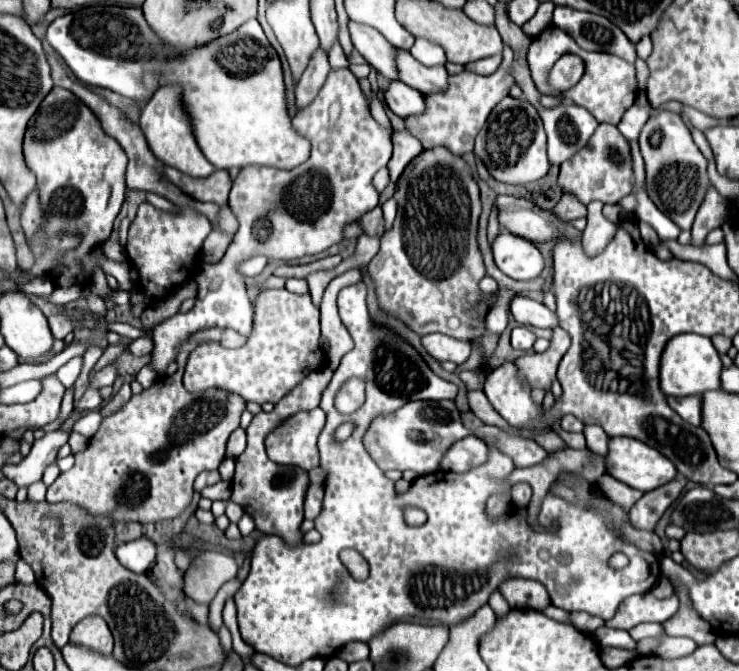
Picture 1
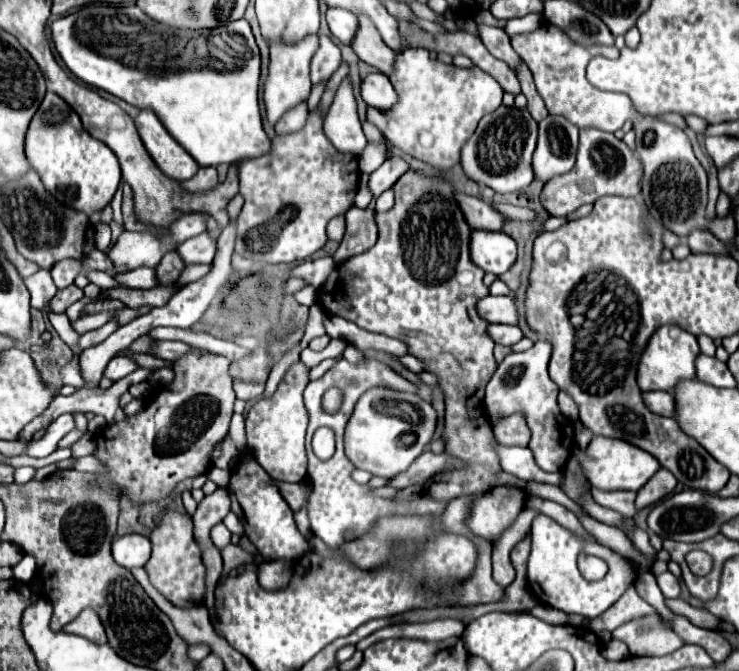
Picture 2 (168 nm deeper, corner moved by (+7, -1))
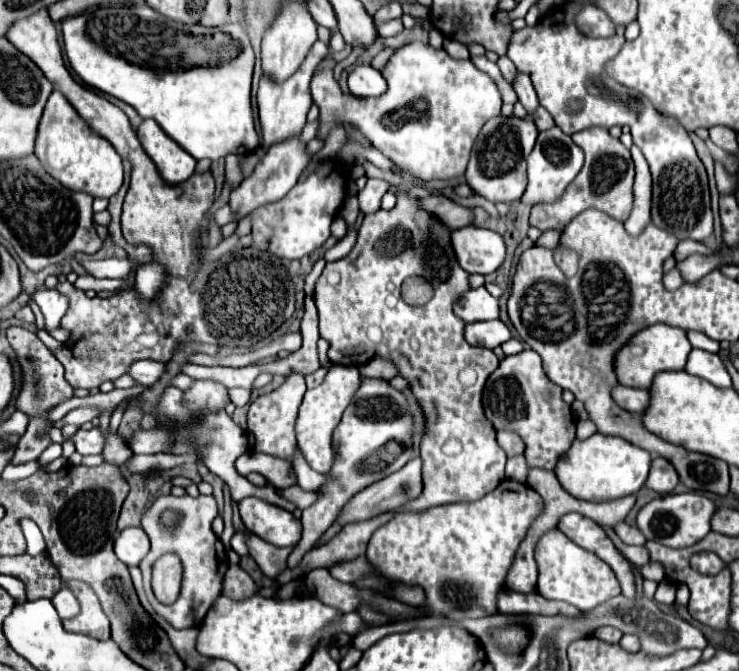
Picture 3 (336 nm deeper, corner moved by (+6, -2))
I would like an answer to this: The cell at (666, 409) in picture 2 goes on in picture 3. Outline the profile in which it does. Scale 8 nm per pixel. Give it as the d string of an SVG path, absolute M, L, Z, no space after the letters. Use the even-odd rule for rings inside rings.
M617 384L611 390L611 396L613 396L615 404L619 404L623 410L627 410L631 414L641 414L641 410L645 410L649 404L649 392L641 390L641 388L629 388L629 386Z

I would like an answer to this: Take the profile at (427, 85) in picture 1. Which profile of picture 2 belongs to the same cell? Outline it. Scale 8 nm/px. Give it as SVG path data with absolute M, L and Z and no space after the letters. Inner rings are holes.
M358 17L358 21L360 21L360 31L352 43L352 49L364 63L376 67L380 73L390 77L394 71L396 51L384 45L380 33L376 33L376 27L366 17Z

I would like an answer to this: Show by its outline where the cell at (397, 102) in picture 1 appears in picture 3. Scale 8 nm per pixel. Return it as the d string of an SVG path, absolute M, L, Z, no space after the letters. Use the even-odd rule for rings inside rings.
M369 64L355 66L349 72L349 90L355 96L381 96L381 92L385 92L385 86L387 82L381 72Z

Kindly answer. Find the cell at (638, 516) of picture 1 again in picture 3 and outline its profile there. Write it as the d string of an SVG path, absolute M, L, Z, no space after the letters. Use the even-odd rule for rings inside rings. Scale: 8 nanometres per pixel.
M655 458L651 464L649 478L647 478L647 486L659 494L669 494L669 492L673 492L677 482L679 482L679 476L677 476L677 470L673 468L673 464L665 458Z

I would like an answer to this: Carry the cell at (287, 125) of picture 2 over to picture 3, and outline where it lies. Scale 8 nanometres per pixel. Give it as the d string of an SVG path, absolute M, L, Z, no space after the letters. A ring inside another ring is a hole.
M299 136L297 138L291 138L289 142L283 142L283 144L277 144L277 146L271 146L267 150L267 154L259 160L259 164L255 166L253 174L247 176L233 192L231 192L231 208L239 214L239 218L247 216L249 212L253 212L255 208L263 206L263 204L269 204L269 202L277 202L281 200L295 184L297 184L297 178L299 174L303 172L303 168L309 164L309 156L305 154L305 146L299 142Z

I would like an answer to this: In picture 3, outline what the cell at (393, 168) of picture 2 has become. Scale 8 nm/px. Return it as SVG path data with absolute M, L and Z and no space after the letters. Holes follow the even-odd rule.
M369 178L365 188L359 190L357 198L359 198L359 210L363 214L373 214L379 210L379 204L381 204L381 198L383 194L389 190L389 184L383 182L383 180L375 180L375 178Z

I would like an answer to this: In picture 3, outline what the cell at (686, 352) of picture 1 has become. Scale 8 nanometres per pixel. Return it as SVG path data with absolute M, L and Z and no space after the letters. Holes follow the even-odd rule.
M653 324L641 332L633 334L629 338L629 342L621 350L617 350L615 360L613 360L613 368L615 368L619 384L647 390L657 372L683 370L689 352L691 352L691 344L689 344L689 340L681 328L671 328L665 324Z

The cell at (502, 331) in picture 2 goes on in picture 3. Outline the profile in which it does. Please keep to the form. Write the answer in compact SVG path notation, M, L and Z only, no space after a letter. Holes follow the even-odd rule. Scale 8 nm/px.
M501 320L465 324L465 340L471 346L485 346L493 350L495 346L501 346L509 338L511 338L511 332Z

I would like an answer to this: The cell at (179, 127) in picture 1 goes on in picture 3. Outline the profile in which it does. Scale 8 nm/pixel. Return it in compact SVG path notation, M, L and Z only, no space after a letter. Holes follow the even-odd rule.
M143 120L137 128L137 138L165 182L181 184L195 172L197 160L171 140L155 120Z

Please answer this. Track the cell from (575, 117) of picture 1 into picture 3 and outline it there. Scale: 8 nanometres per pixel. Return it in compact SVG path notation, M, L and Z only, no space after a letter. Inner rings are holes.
M557 126L553 130L539 132L537 144L527 158L529 184L527 184L527 190L521 198L521 202L527 206L535 206L541 202L557 202L561 198L561 194L565 192L565 188L579 174L581 166L583 166L583 150L571 140L571 136L561 132Z

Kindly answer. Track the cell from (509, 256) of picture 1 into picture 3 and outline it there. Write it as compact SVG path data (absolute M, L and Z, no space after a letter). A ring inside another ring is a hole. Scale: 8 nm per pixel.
M477 226L453 230L451 246L459 266L469 274L491 274L505 260L505 242L493 230Z

